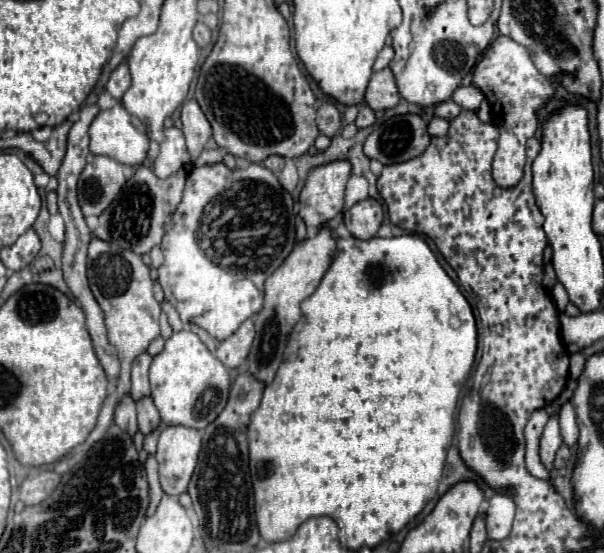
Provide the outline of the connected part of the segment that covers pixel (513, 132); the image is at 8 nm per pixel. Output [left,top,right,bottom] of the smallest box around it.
[472,36,554,188]

